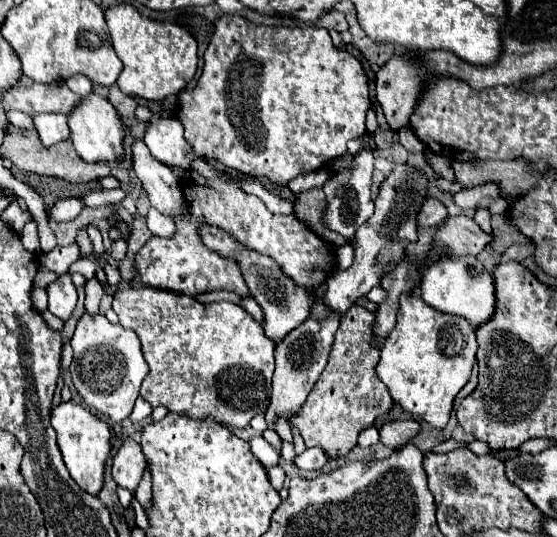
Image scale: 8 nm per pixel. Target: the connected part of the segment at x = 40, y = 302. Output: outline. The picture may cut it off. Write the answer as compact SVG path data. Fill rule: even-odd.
M35 287L31 293L31 299L37 311L47 311L48 297L45 289Z

